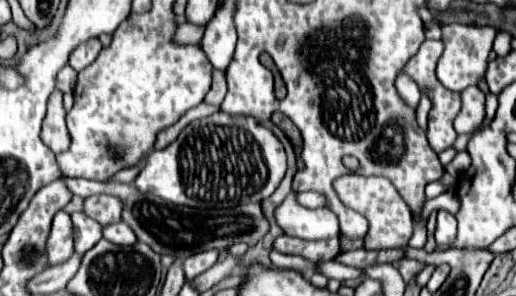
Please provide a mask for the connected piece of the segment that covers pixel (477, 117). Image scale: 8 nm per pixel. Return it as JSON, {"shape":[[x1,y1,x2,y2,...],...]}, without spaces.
{"shape":[[468,87,464,93,462,93,462,111,458,113,456,119,453,122,453,126,458,135,471,134,480,129,484,117,486,117,486,111,484,111,484,93,478,89,478,87]]}

